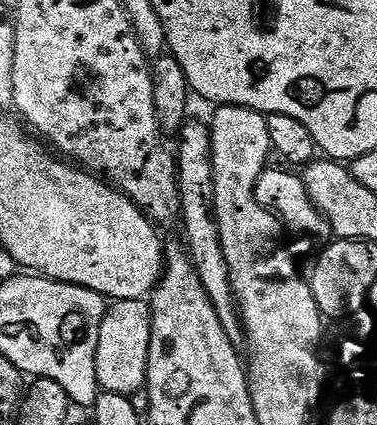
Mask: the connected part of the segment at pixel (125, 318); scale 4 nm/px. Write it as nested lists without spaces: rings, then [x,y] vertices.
[[[148,300],[113,301],[108,306],[95,355],[95,371],[100,388],[107,393],[128,397],[146,388],[149,380],[149,348],[153,310]]]

